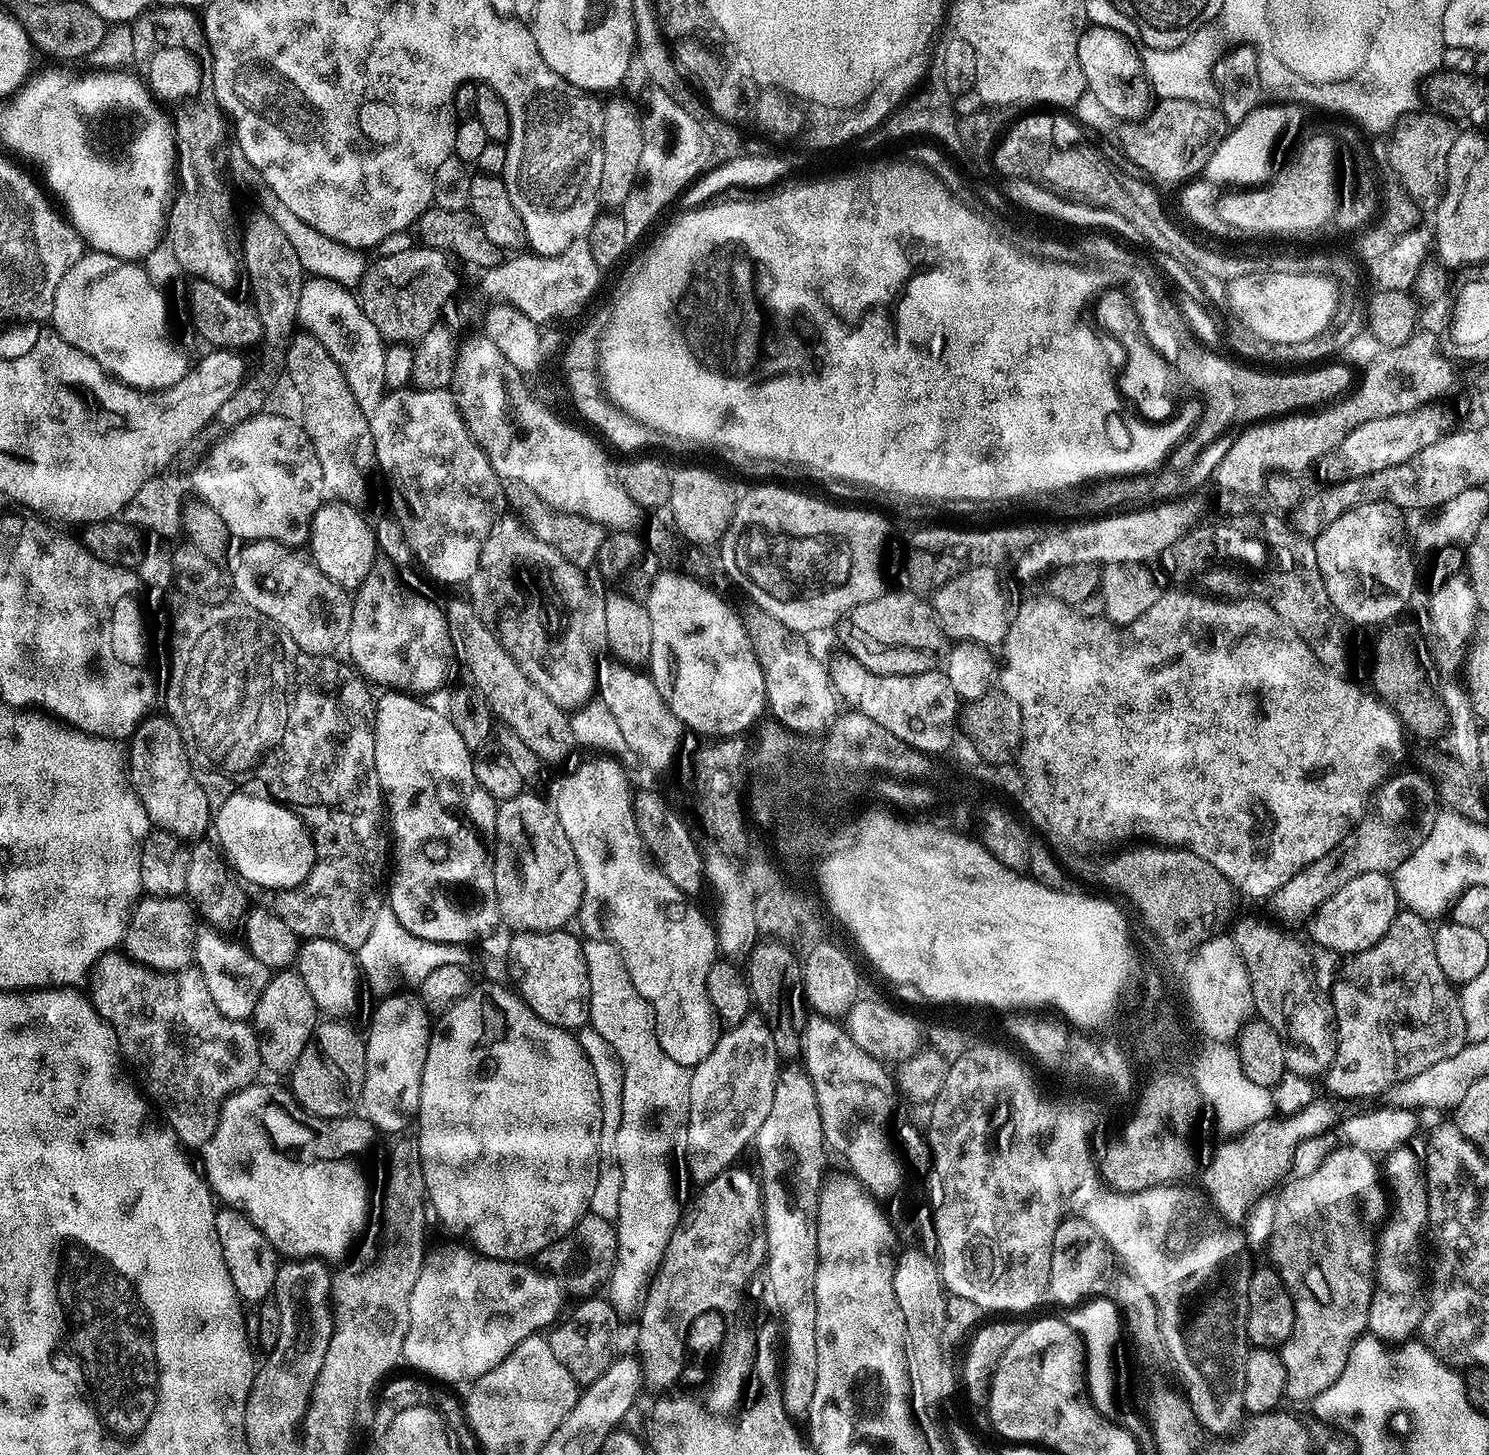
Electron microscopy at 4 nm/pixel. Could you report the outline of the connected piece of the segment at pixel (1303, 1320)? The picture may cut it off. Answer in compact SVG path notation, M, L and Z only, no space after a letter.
M1347 1146L1336 1149L1317 1166L1313 1172L1292 1180L1284 1189L1275 1193L1272 1207L1272 1260L1282 1282L1292 1295L1294 1306L1294 1330L1278 1351L1282 1366L1286 1366L1285 1397L1311 1402L1322 1394L1342 1374L1350 1350L1361 1334L1368 1332L1368 1311L1372 1301L1374 1273L1376 1271L1376 1248L1374 1232L1368 1229L1360 1217L1360 1204L1376 1204L1382 1192L1382 1180L1376 1164L1369 1153Z

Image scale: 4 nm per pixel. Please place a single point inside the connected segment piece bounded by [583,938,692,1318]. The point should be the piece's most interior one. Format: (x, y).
(655, 1088)

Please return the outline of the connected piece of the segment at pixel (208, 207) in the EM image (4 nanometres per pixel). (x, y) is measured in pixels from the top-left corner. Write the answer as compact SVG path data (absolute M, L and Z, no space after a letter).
M202 94L202 100L200 102L194 102L194 100L186 100L186 112L175 112L174 113L174 122L176 122L176 142L180 146L178 147L178 184L184 187L184 193L180 197L175 197L175 200L171 203L170 213L166 220L166 236L172 239L172 256L174 259L180 263L180 268L184 272L189 272L192 275L192 278L195 278L197 281L204 281L206 283L212 283L218 288L225 290L232 290L236 284L236 279L242 276L242 264L238 259L237 249L234 247L232 249L232 244L228 241L228 232L224 229L224 223L228 220L228 194L224 190L223 184L220 182L220 176L216 173L216 147L219 146L220 142L224 138L224 120L226 124L226 116L222 111L221 104L216 101L215 94Z

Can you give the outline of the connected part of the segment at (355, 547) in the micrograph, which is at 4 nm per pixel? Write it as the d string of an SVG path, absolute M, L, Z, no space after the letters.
M325 502L312 515L312 525L308 530L307 547L312 547L310 559L317 564L339 588L354 590L370 566L378 559L376 533L373 525L364 521L359 507L343 502Z

